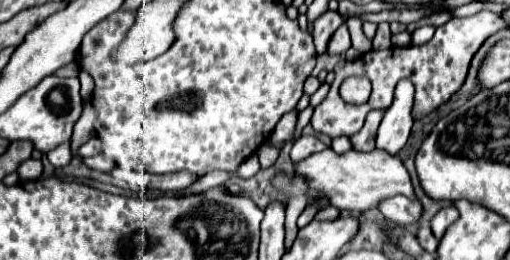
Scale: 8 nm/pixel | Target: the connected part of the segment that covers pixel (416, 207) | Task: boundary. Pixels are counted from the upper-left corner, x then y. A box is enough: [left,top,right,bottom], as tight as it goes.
[379,197,423,225]

